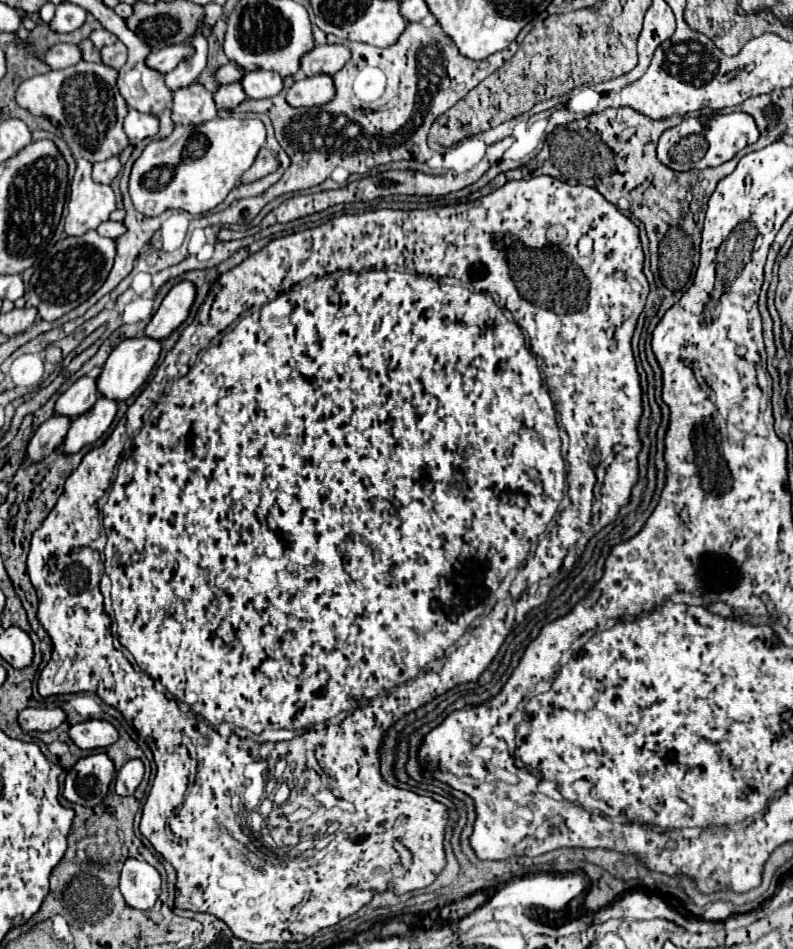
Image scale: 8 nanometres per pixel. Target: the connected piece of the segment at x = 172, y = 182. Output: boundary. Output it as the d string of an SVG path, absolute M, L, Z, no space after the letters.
M215 117L201 125L175 125L169 137L151 141L131 169L129 195L135 209L145 217L157 217L165 209L183 209L191 215L215 209L253 165L265 135L265 125L251 117Z

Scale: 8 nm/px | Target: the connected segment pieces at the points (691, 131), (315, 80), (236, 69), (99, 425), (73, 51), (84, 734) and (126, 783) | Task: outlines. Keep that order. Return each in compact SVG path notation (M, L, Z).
M715 113L711 117L687 117L677 127L667 129L657 145L657 159L675 173L683 173L689 169L707 169L717 167L729 161L737 151L755 143L759 131L755 121L747 113Z
M313 75L297 79L287 91L287 103L291 107L319 107L335 97L335 85L331 75Z
M227 63L227 65L219 67L219 71L217 71L217 81L219 81L221 85L225 85L225 83L235 83L235 81L241 81L243 75L245 75L245 69L241 69L241 65L237 65L237 63Z
M99 397L97 403L87 413L71 421L71 427L61 445L61 453L73 455L73 453L79 453L81 447L95 443L109 429L115 413L117 413L117 403L111 399Z
M59 43L45 53L45 61L51 65L51 69L65 69L77 65L81 59L83 59L83 51L79 45L73 43Z
M89 719L69 729L69 737L79 749L101 749L117 741L117 729L107 721Z
M131 759L127 761L121 771L117 773L117 781L115 781L115 791L121 797L129 797L135 793L135 789L139 787L143 779L143 763L139 759Z

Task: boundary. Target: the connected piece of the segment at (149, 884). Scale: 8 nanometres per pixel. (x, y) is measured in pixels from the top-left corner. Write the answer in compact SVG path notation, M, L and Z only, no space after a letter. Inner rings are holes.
M127 859L121 871L121 893L133 909L151 909L159 897L161 875L147 861Z

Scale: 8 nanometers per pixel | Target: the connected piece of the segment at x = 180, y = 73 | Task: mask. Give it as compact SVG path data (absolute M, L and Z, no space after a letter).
M197 31L189 45L195 47L195 55L191 57L191 61L179 63L171 73L165 73L165 83L167 83L167 87L171 91L183 89L185 85L195 83L197 77L205 69L205 61L207 61L207 39Z

